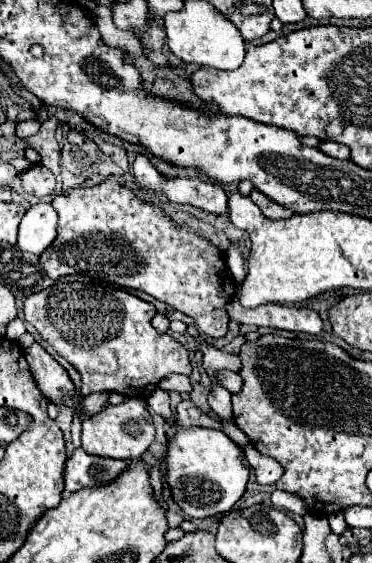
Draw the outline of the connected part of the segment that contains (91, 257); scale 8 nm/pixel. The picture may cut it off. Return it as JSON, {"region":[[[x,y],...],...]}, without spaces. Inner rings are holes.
{"region":[[[108,178],[100,186],[92,188],[74,188],[68,196],[58,194],[54,196],[52,206],[58,212],[58,236],[40,256],[40,264],[50,278],[60,278],[66,274],[88,274],[92,278],[100,278],[124,288],[142,290],[152,298],[190,316],[206,336],[222,338],[226,334],[226,302],[234,294],[234,280],[226,266],[224,254],[210,246],[208,240],[190,228],[178,228],[168,216],[164,216],[162,208],[138,200],[134,192],[122,186],[116,178]]]}

